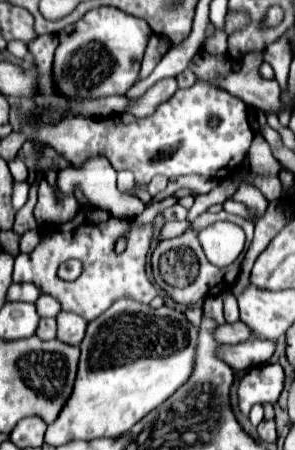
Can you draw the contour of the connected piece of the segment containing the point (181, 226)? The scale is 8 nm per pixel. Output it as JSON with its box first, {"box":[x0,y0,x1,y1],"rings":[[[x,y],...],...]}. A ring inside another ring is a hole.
{"box":[159,222,189,240],"rings":[[[165,222],[165,226],[159,232],[159,240],[175,238],[175,236],[183,234],[187,228],[189,228],[189,222]]]}

